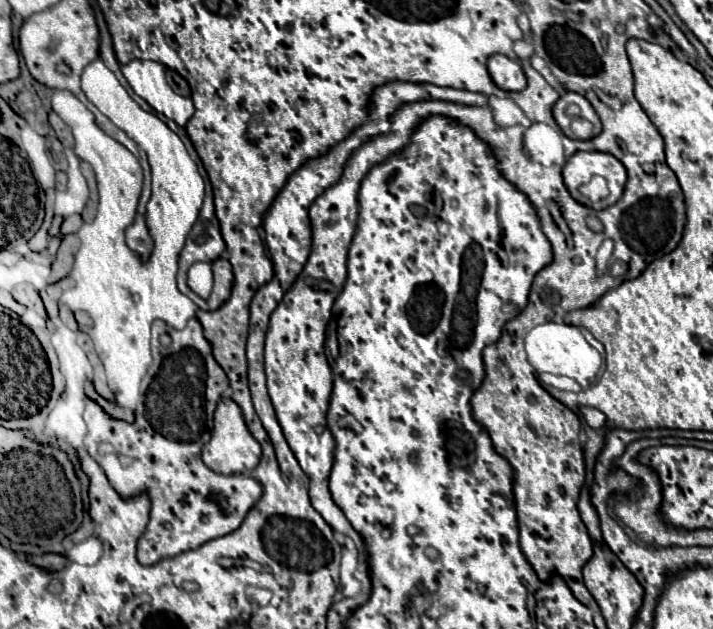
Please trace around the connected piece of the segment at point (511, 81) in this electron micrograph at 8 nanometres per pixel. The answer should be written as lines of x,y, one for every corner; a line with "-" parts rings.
491,55
489,57
489,75
495,81
495,85
503,91
523,91
527,87
525,73
521,65
505,55

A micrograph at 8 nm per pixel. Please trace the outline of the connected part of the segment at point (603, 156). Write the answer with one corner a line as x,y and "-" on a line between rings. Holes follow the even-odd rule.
577,151
575,155
571,155
563,167
563,181
567,185
567,191
569,195
581,203
581,205
587,205
595,211
601,211
601,209
607,209
609,205
613,205
615,201
619,201
619,197
623,195
623,189
625,189
625,181
627,181
627,173
625,173
625,167
621,161
617,161
613,155
609,153
601,153
601,151
-
595,175
601,175
607,179
607,185
609,185
609,195
599,201
599,203
591,203
589,199
585,199
581,193
579,193
579,187
583,183
589,183
591,177

